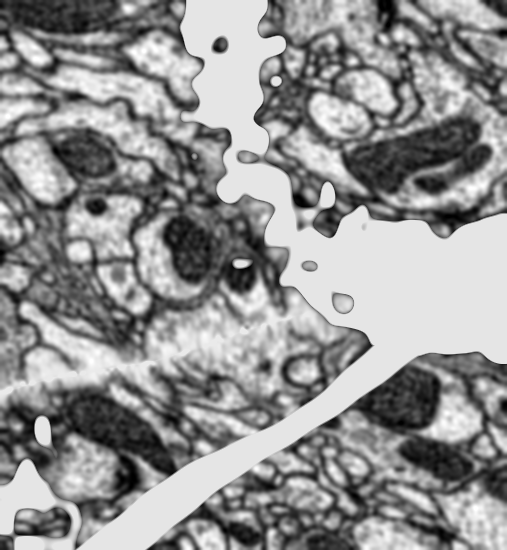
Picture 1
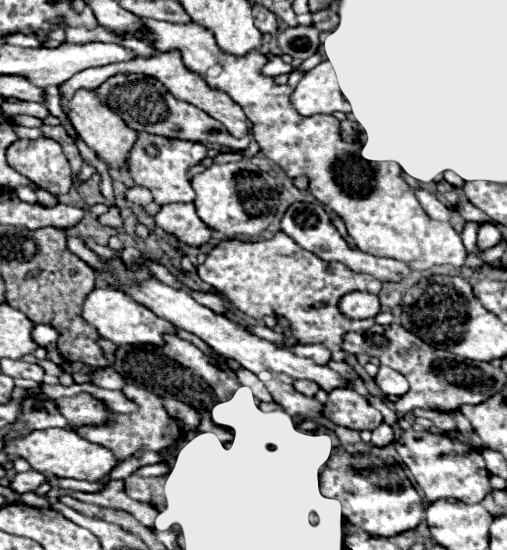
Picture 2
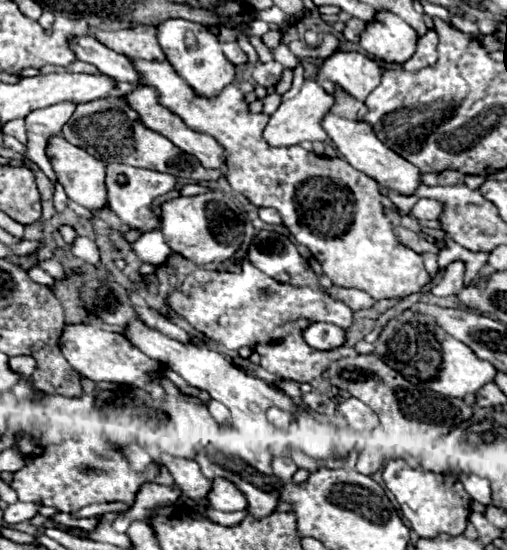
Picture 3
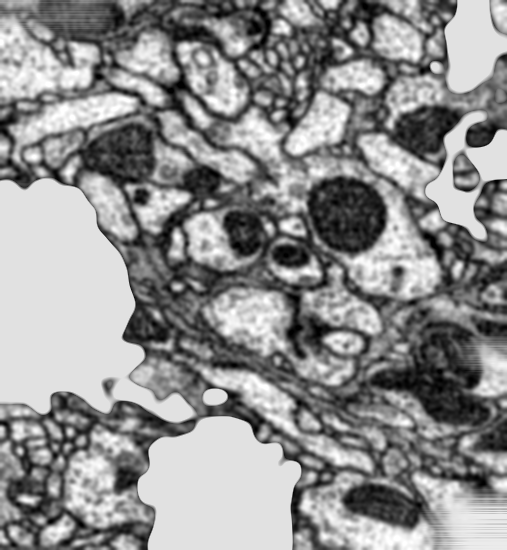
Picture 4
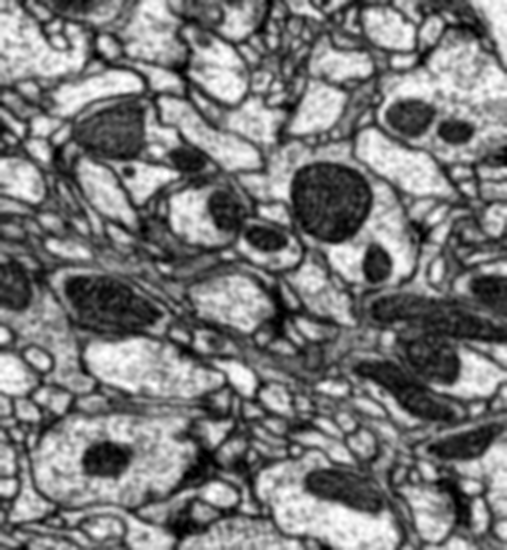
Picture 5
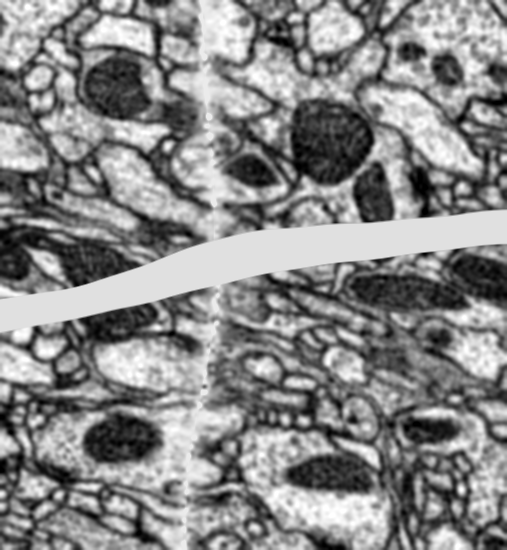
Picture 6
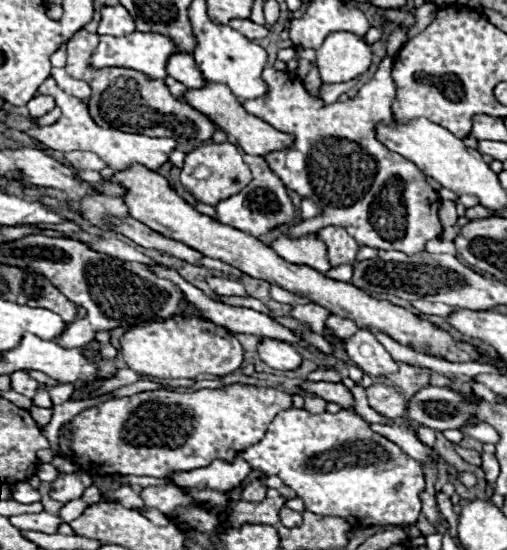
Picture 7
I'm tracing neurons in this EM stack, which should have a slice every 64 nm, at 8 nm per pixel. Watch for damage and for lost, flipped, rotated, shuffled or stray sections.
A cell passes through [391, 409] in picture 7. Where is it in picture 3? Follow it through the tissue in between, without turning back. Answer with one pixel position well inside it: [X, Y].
[370, 461]

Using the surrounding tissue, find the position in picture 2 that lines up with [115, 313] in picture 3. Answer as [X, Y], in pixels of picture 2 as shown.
[145, 279]

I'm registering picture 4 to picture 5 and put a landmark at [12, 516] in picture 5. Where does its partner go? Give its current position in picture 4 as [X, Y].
[48, 535]

